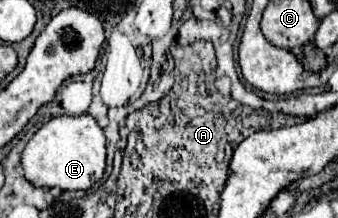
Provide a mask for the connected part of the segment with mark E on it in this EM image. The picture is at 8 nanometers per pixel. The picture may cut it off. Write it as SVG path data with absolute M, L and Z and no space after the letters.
M57 116L43 124L27 142L21 164L25 178L37 188L89 190L105 172L105 136L93 116Z

